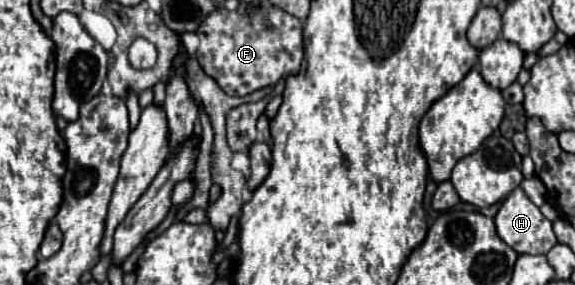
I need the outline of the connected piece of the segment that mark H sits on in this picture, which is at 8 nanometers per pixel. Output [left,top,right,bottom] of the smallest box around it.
[495,187,557,255]

